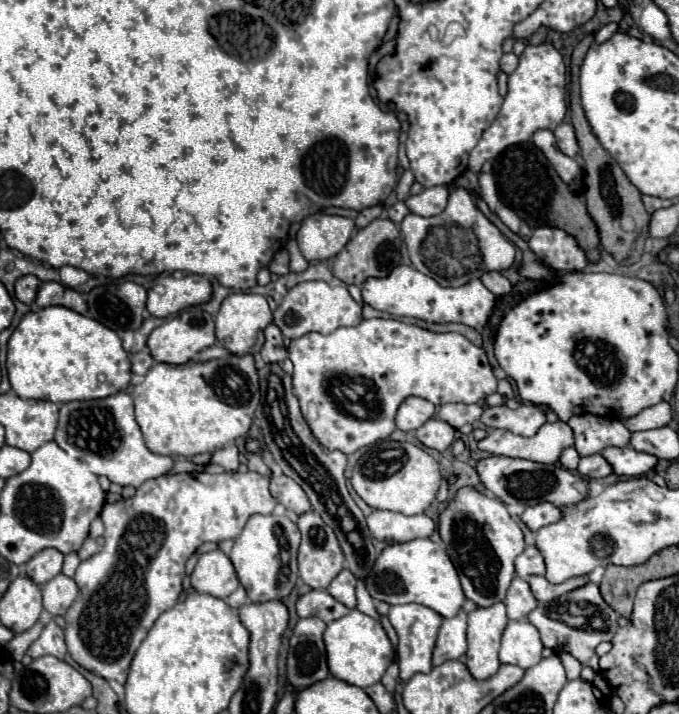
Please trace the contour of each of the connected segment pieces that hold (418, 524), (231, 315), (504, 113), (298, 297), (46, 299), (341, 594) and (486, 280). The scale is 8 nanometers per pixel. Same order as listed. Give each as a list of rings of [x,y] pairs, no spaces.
[[[374,510],[368,516],[370,534],[384,542],[410,542],[416,538],[430,538],[436,530],[436,522],[426,514],[404,516],[390,510]]]
[[[230,294],[216,314],[216,340],[234,356],[258,354],[264,344],[264,328],[272,322],[272,310],[260,294]]]
[[[538,44],[526,46],[520,54],[518,68],[508,76],[508,94],[504,104],[490,124],[490,128],[482,134],[476,148],[470,152],[470,170],[480,172],[482,164],[495,159],[504,148],[512,144],[526,142],[536,130],[554,130],[566,114],[566,66],[562,54],[552,44]]]
[[[300,282],[288,290],[284,300],[274,312],[274,324],[290,340],[302,338],[310,332],[330,334],[340,326],[354,326],[362,320],[362,306],[352,300],[344,284],[330,286],[328,282]]]
[[[44,282],[38,290],[38,296],[36,296],[36,304],[40,308],[46,308],[46,306],[66,306],[78,314],[86,314],[86,302],[84,298],[64,286],[64,284],[58,284],[58,282]]]
[[[344,568],[332,582],[330,586],[326,588],[330,592],[330,596],[334,596],[338,602],[342,602],[344,606],[348,608],[354,608],[356,606],[356,596],[354,596],[354,588],[356,588],[356,578],[354,574]]]
[[[486,272],[486,274],[482,276],[482,284],[484,284],[490,292],[494,292],[496,296],[504,296],[504,294],[508,294],[508,292],[512,290],[512,284],[510,284],[500,272]]]

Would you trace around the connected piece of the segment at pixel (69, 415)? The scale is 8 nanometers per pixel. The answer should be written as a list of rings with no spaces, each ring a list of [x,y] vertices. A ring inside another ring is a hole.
[[[116,392],[102,400],[62,404],[54,442],[68,456],[86,462],[96,476],[106,476],[120,486],[138,488],[146,480],[168,474],[174,466],[174,458],[152,454],[146,448],[140,426],[134,420],[132,398],[126,392]]]

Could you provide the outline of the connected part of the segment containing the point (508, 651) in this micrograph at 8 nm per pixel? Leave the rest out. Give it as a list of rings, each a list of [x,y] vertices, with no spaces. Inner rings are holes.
[[[512,620],[508,622],[502,634],[500,646],[500,662],[516,664],[520,668],[532,668],[542,660],[542,642],[538,630],[528,620]]]

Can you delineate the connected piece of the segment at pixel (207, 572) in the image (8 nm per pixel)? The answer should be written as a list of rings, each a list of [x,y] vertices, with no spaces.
[[[222,550],[206,552],[198,558],[198,564],[190,576],[190,584],[196,592],[228,598],[238,586],[238,576],[230,558]]]

